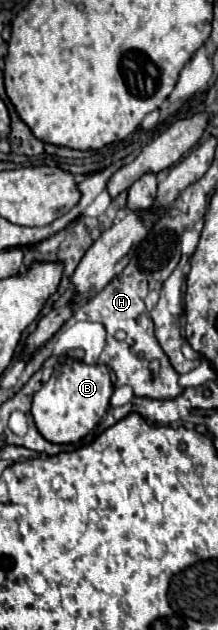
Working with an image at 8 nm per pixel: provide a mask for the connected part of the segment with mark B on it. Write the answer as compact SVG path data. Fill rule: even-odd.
M63 363L53 371L51 379L33 397L31 415L39 433L59 445L77 443L87 437L99 419L109 409L109 397L113 393L113 383L107 365L87 365L87 363Z

